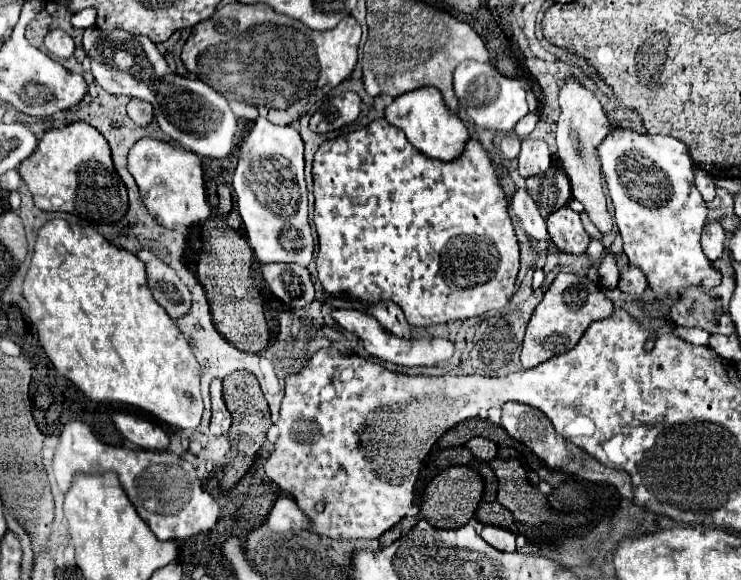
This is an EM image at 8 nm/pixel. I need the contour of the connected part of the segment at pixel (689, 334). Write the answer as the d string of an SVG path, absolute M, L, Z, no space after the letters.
M676 328L672 334L680 336L686 342L698 344L698 346L708 346L708 338L710 338L710 334L702 328Z

